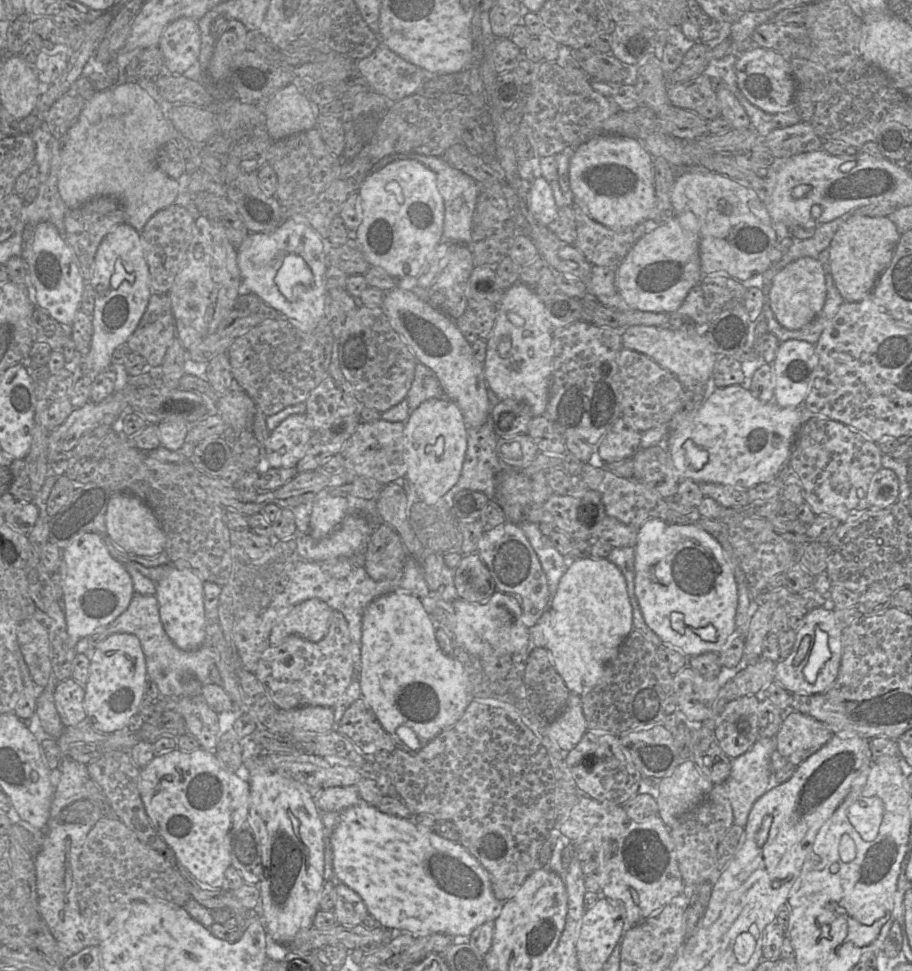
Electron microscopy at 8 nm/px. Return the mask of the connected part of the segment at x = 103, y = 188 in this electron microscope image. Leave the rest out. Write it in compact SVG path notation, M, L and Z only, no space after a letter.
M126 81L115 87L94 93L85 103L78 119L70 127L62 141L61 165L58 173L58 190L68 208L77 208L87 201L98 196L111 196L118 200L124 210L125 222L141 232L148 220L160 210L175 203L180 190L179 181L170 178L156 164L159 149L166 143L173 141L172 123L169 121L165 110L143 89L136 81Z

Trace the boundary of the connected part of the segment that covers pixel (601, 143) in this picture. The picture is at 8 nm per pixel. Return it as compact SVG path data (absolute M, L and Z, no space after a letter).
M605 134L593 136L573 151L569 164L571 190L584 212L596 222L615 231L633 229L637 224L654 218L653 160L636 137Z

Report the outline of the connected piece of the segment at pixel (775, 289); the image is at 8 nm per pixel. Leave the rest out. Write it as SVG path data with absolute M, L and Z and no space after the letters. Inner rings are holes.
M799 258L774 276L769 290L769 304L776 320L786 329L798 330L821 312L826 299L824 269L818 259Z

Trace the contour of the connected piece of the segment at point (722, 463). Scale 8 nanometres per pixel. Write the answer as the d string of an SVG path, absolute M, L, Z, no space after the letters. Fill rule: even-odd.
M741 385L713 387L712 394L696 413L670 432L667 448L680 479L750 489L776 478L784 465L788 465L794 441L806 421L807 412L803 407L783 408L775 402L762 402Z

